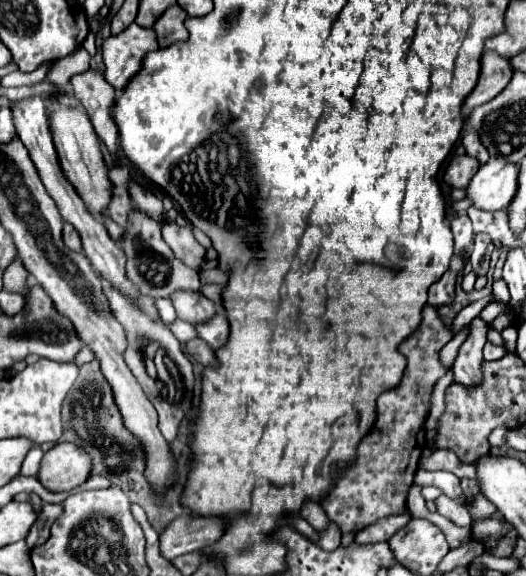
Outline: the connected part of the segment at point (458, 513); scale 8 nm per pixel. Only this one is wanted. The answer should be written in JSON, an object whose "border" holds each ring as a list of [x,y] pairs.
{"border":[[[440,495],[436,499],[436,509],[440,515],[448,517],[452,523],[456,523],[458,527],[470,527],[472,525],[472,519],[466,511],[466,507],[462,503],[456,503],[452,499],[448,499],[446,495]]]}

